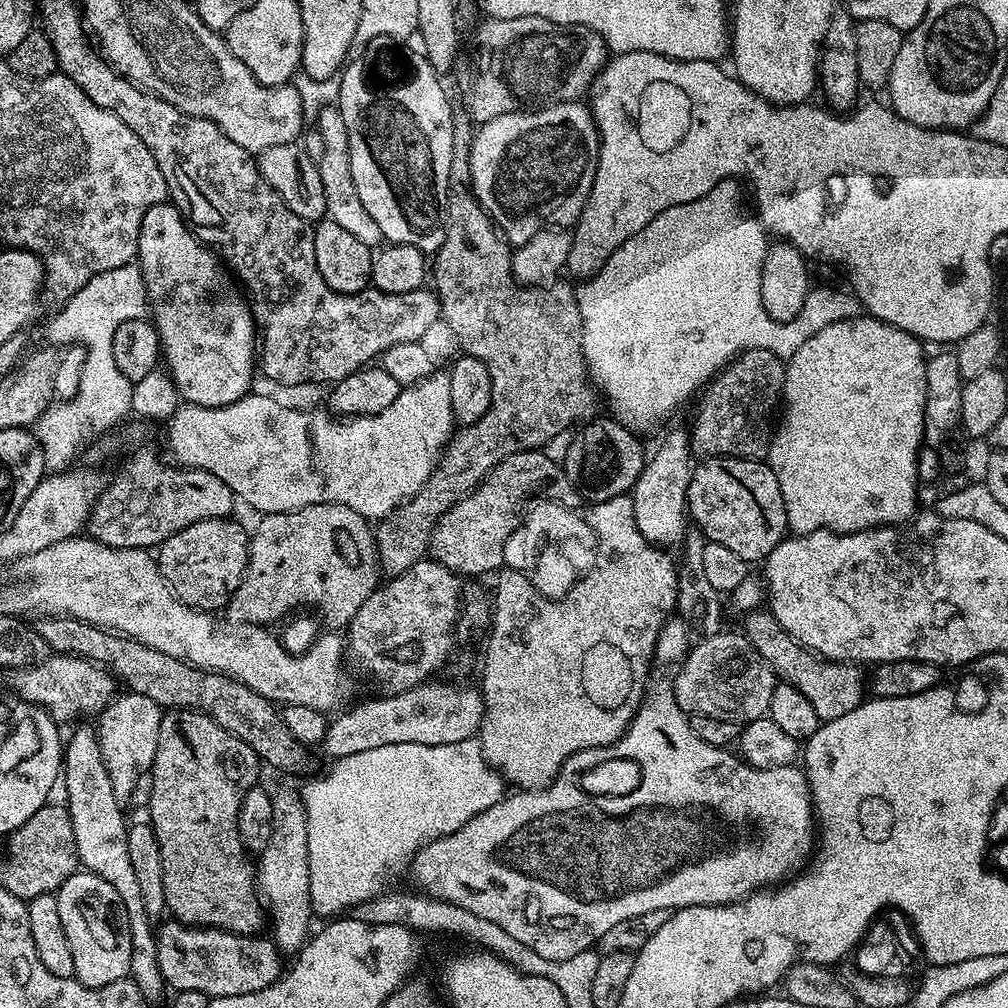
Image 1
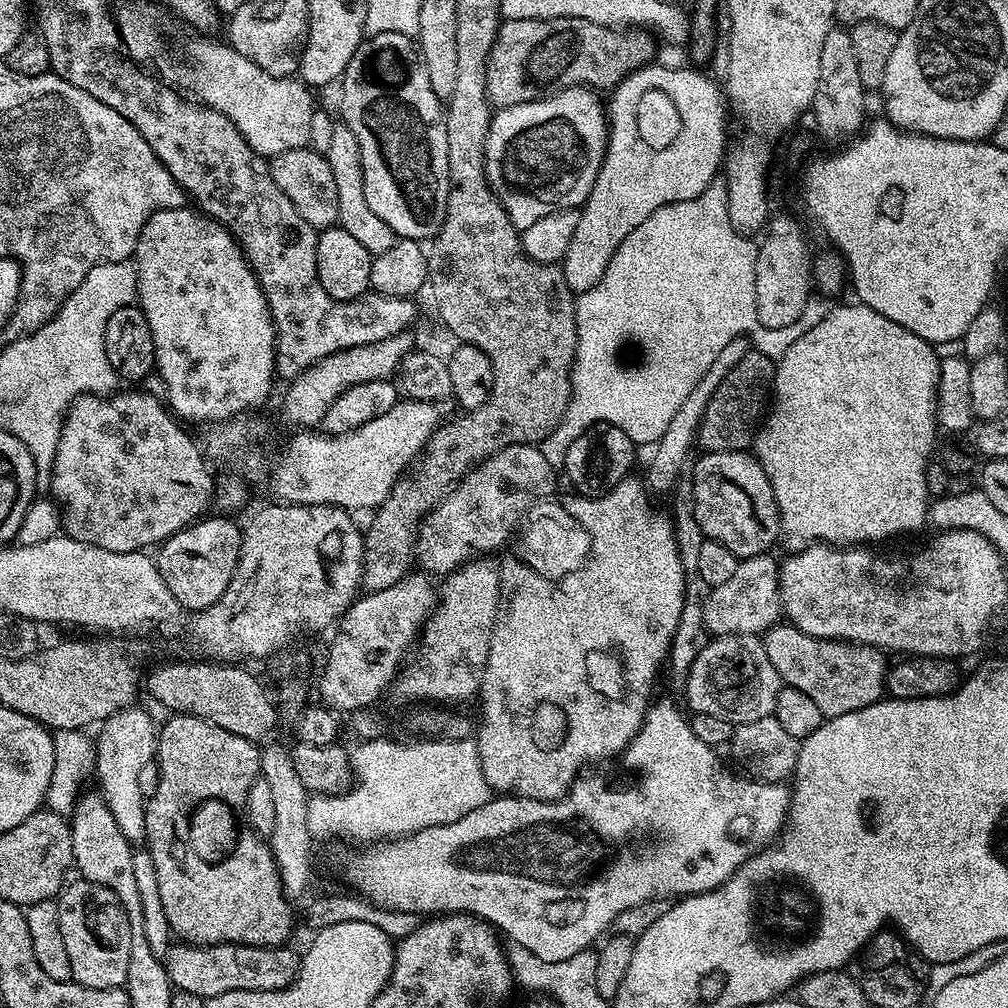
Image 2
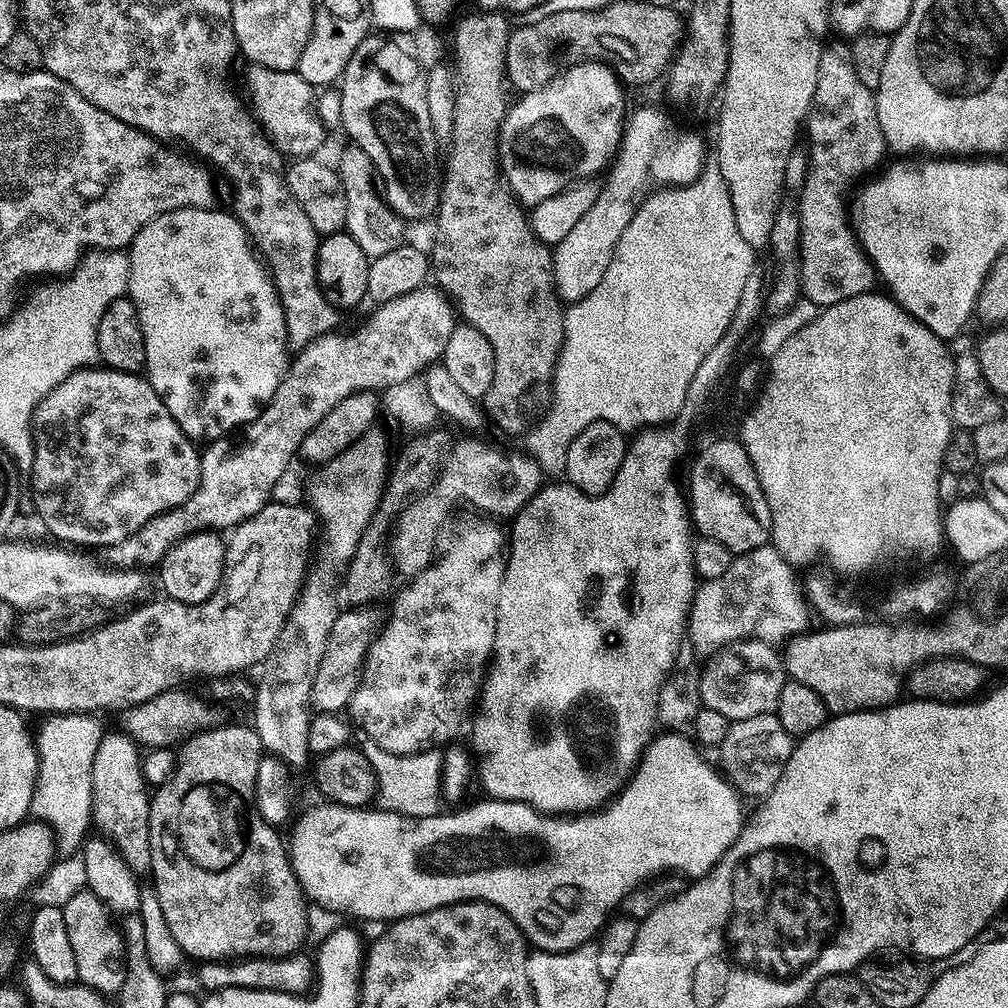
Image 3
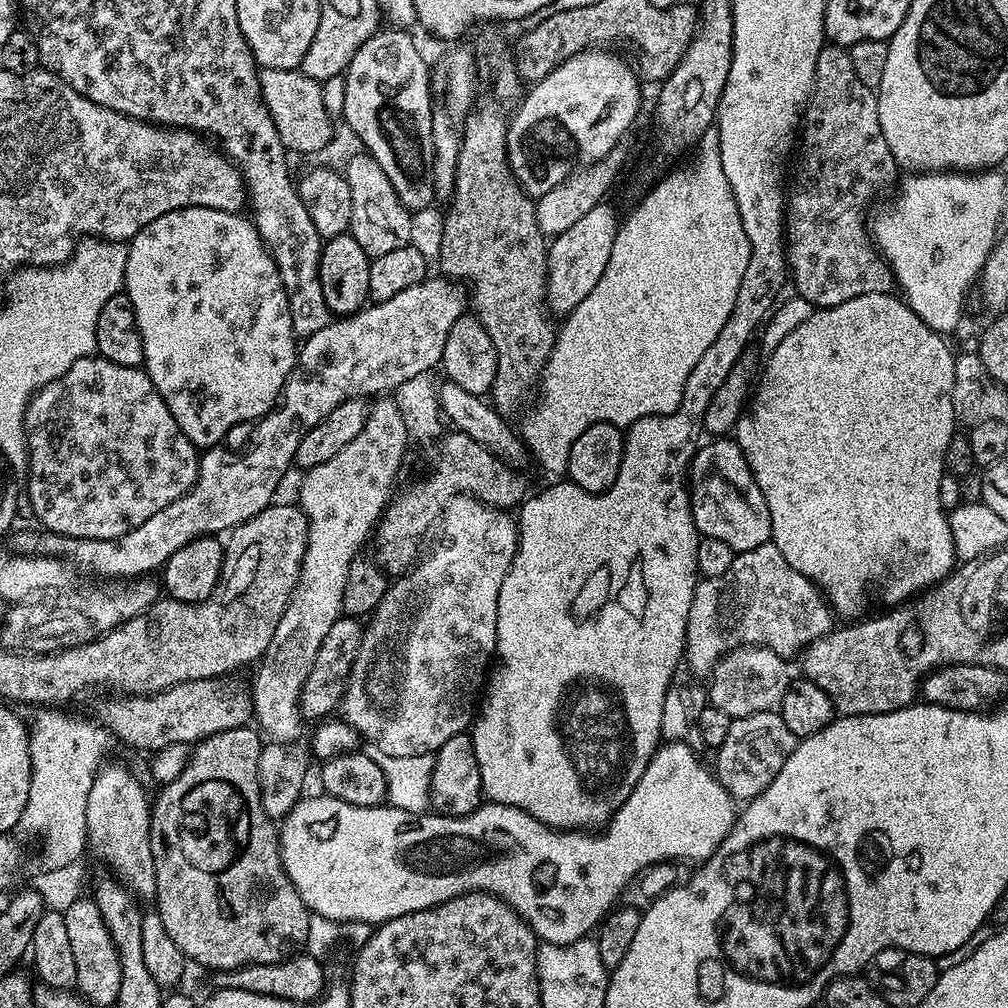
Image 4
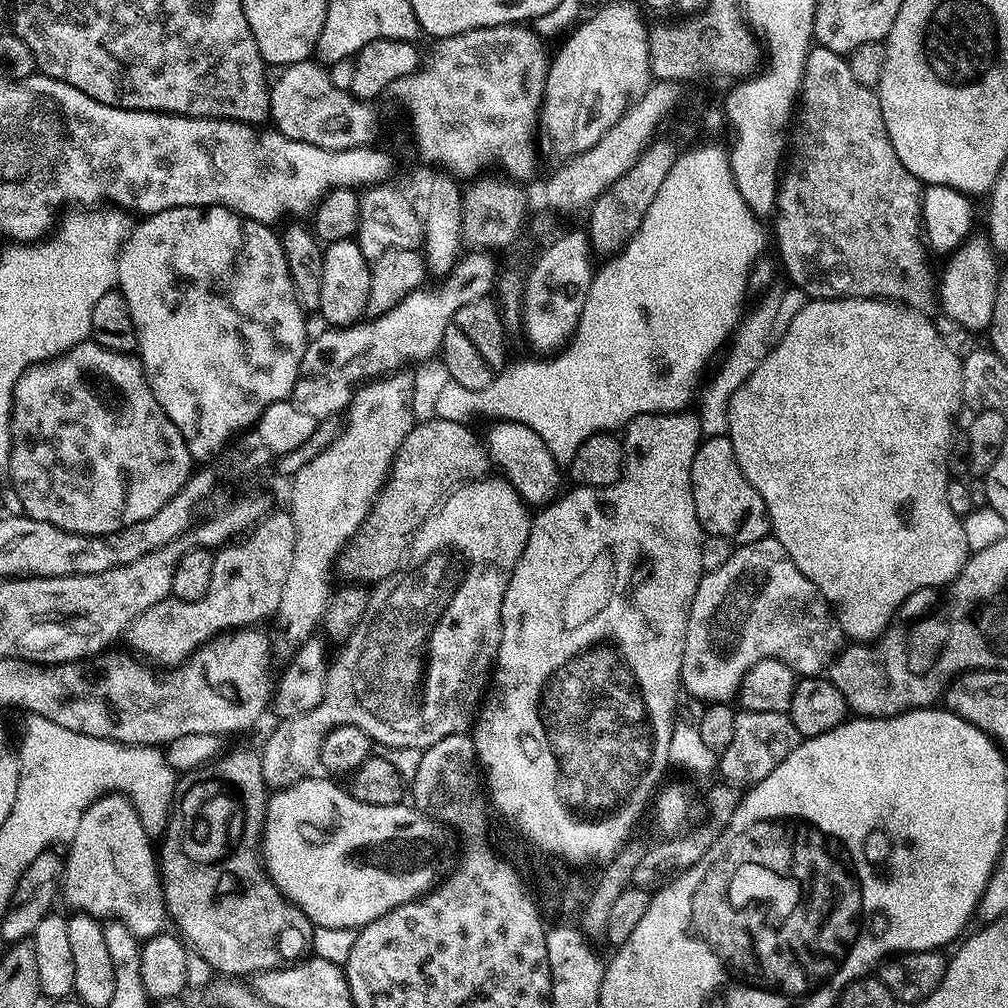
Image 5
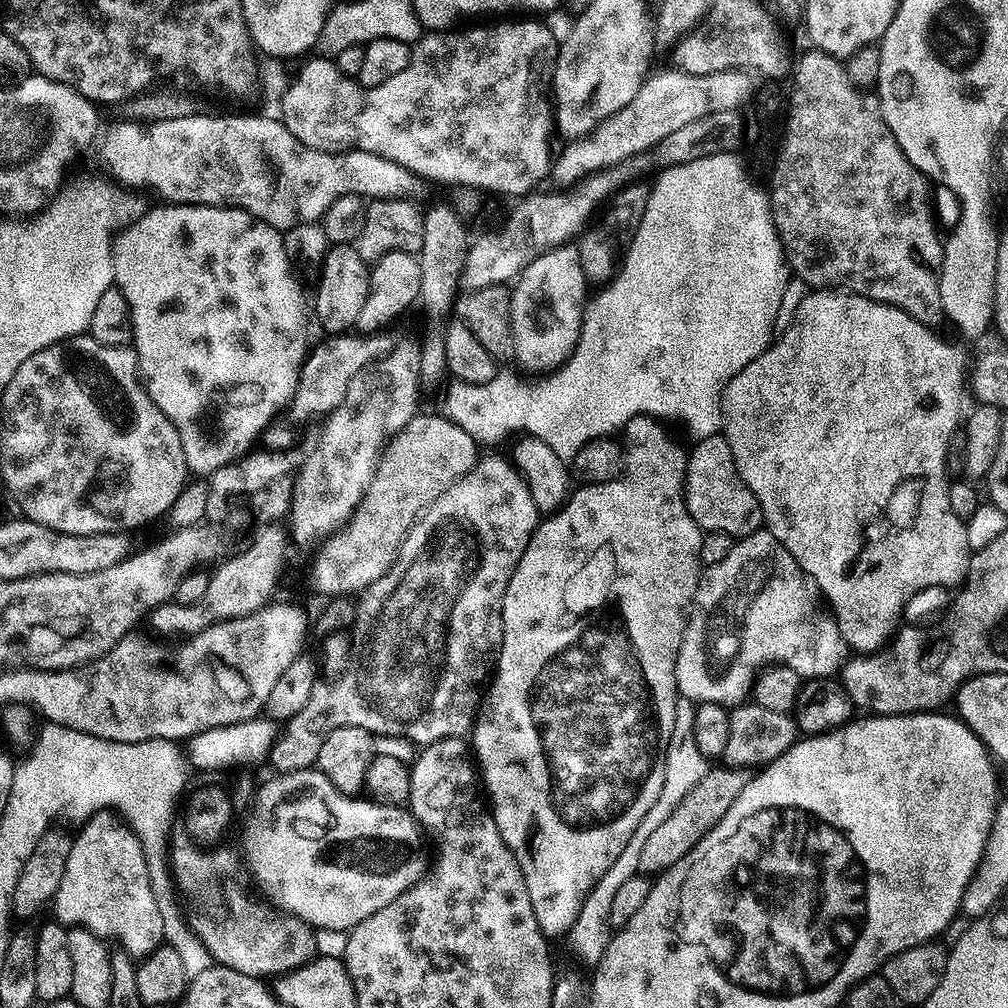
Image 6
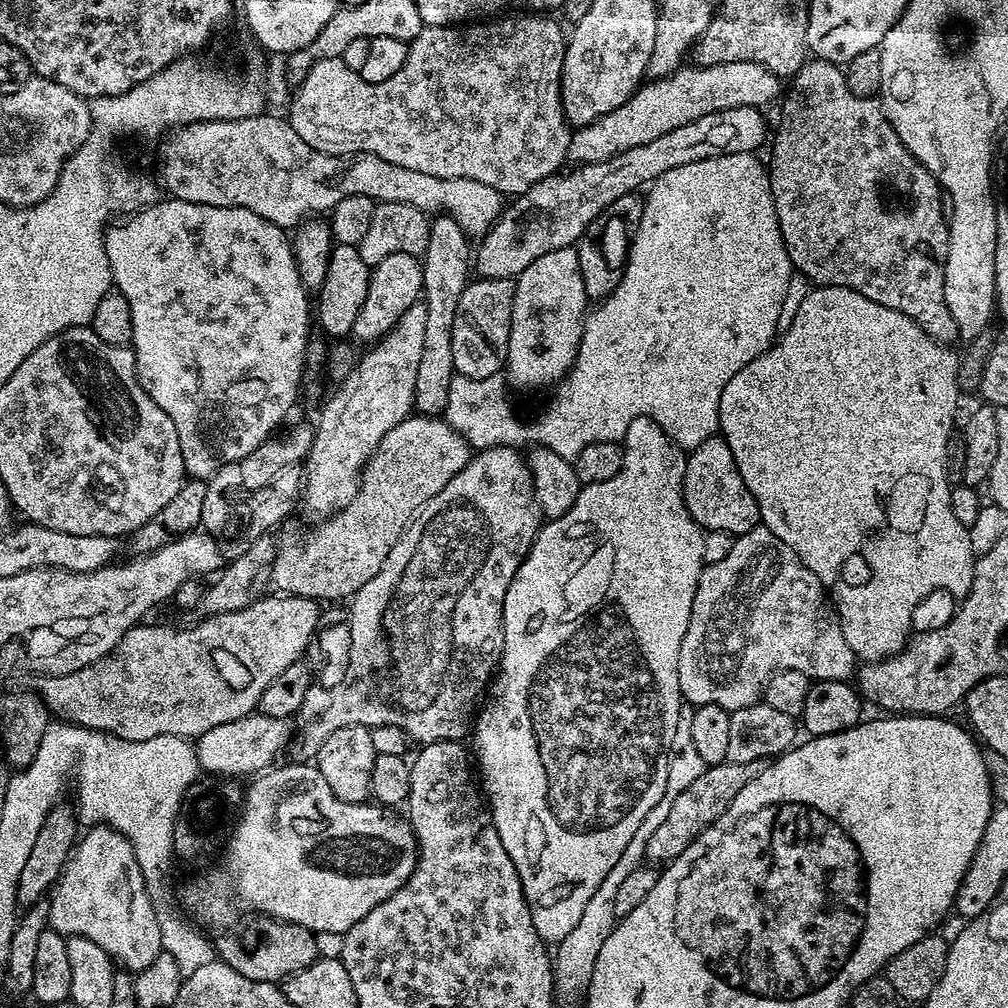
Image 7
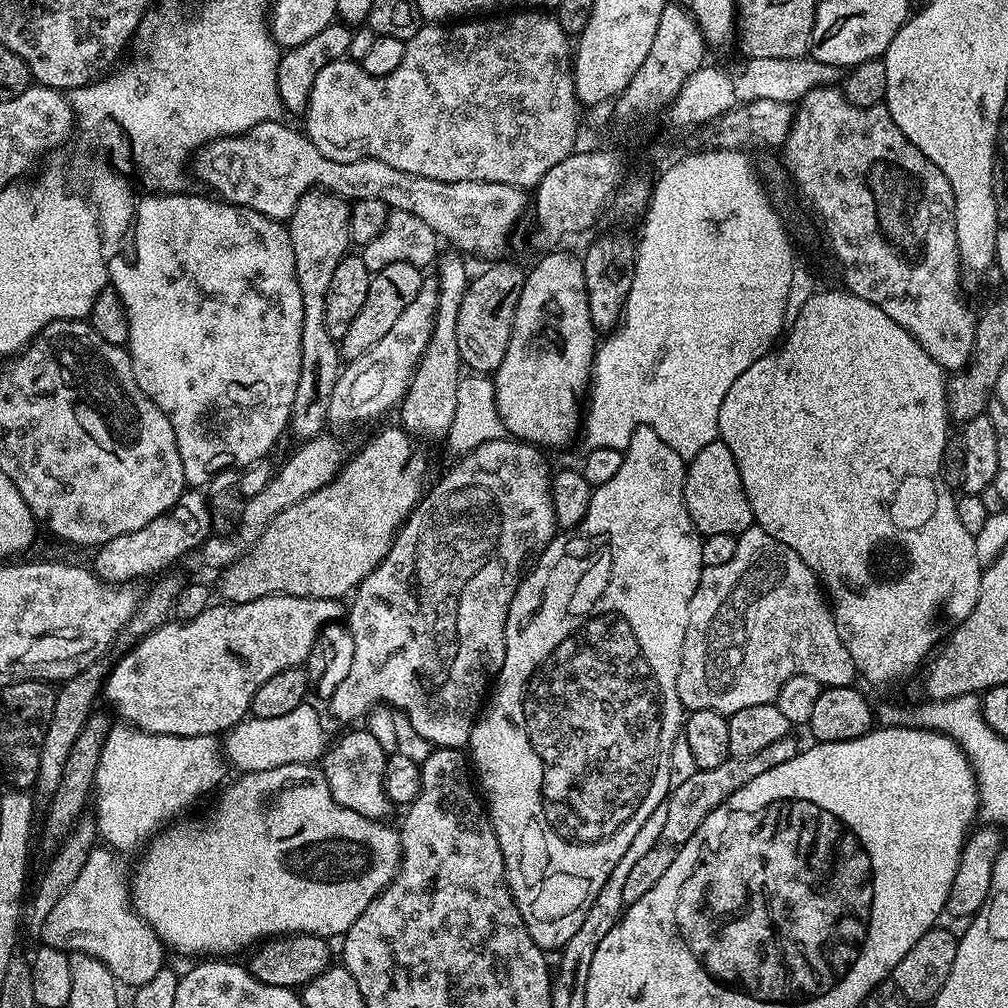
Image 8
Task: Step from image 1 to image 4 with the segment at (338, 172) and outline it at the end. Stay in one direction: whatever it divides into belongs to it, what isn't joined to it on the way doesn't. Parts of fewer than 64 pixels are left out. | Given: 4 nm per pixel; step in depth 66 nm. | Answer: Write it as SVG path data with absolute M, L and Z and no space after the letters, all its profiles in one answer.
M363 150L357 152L357 156L350 157L348 165L342 168L342 174L350 186L350 203L354 206L350 235L358 242L358 246L362 246L362 250L366 250L369 258L390 254L390 250L409 247L411 240L408 239L412 236L413 213L400 201L394 186L390 186L390 178L382 174L382 166L378 166L376 159Z

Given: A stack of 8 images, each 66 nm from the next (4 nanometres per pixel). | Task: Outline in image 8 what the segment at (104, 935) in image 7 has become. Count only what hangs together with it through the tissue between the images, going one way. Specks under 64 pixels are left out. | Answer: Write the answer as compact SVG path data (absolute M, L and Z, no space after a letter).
M97 846L89 852L80 877L70 890L66 890L66 894L62 894L62 898L58 898L58 906L50 910L50 918L46 918L44 923L42 939L47 947L61 948L69 954L82 952L98 958L98 962L102 962L102 966L114 974L117 982L121 985L129 984L129 989L135 990L150 982L158 970L166 967L166 948L157 932L132 907L130 872L129 869L128 872L124 869L124 864L119 859L123 860L108 846Z

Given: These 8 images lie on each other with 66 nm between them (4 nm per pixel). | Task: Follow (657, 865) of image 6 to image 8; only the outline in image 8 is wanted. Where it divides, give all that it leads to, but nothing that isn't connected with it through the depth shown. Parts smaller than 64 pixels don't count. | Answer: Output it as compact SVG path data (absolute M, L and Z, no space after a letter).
M789 734L778 738L764 750L759 750L748 757L732 756L726 762L722 762L722 766L699 769L694 774L690 774L690 778L679 781L669 791L668 799L663 805L666 810L663 843L673 846L686 843L694 834L694 830L698 830L698 826L702 826L702 822L706 822L706 814L710 814L715 808L722 806L722 802L726 802L726 798L730 798L730 794L742 790L742 786L746 786L746 782L754 782L754 778L758 778L758 774L766 774L766 770L774 770L774 766L782 766L782 762L790 762L790 758L794 758L802 750L802 744L799 744L794 736Z

